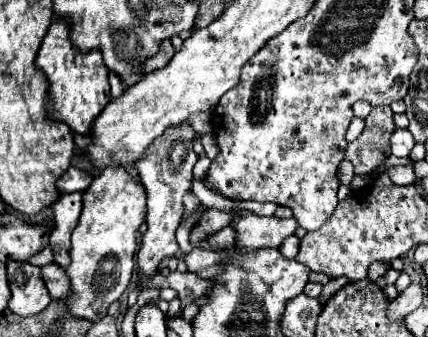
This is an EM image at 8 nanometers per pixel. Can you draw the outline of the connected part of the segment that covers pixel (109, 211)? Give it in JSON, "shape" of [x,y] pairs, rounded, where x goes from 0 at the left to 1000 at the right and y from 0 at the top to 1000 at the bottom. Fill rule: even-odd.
{"shape":[[[248,496],[196,567],[196,620],[168,691],[168,780],[154,798],[173,875],[154,887],[168,935],[234,953],[257,899],[299,852],[313,804],[322,680],[341,656],[341,561],[290,496]]]}

